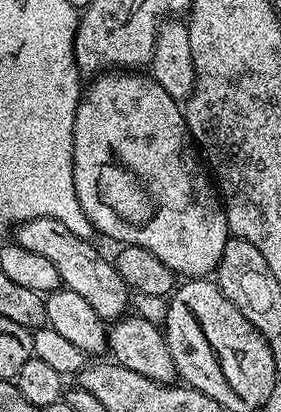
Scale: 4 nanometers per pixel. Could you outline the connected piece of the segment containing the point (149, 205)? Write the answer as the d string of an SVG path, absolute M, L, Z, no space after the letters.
M105 70L95 77L92 85L83 89L80 105L74 118L74 190L78 194L80 208L86 210L86 218L90 218L93 229L112 240L117 240L117 245L142 246L142 250L150 250L154 258L166 262L170 271L180 278L204 278L215 273L218 262L222 258L222 250L230 238L224 205L206 171L205 161L202 159L188 129L184 117L183 107L151 75L140 70Z

